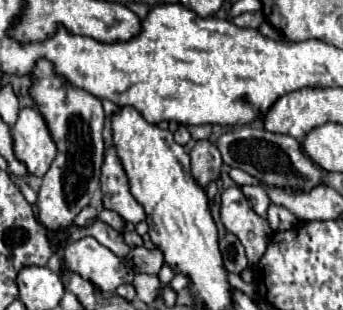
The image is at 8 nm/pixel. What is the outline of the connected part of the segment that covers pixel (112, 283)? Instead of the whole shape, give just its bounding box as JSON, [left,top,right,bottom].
[63,236,133,292]

